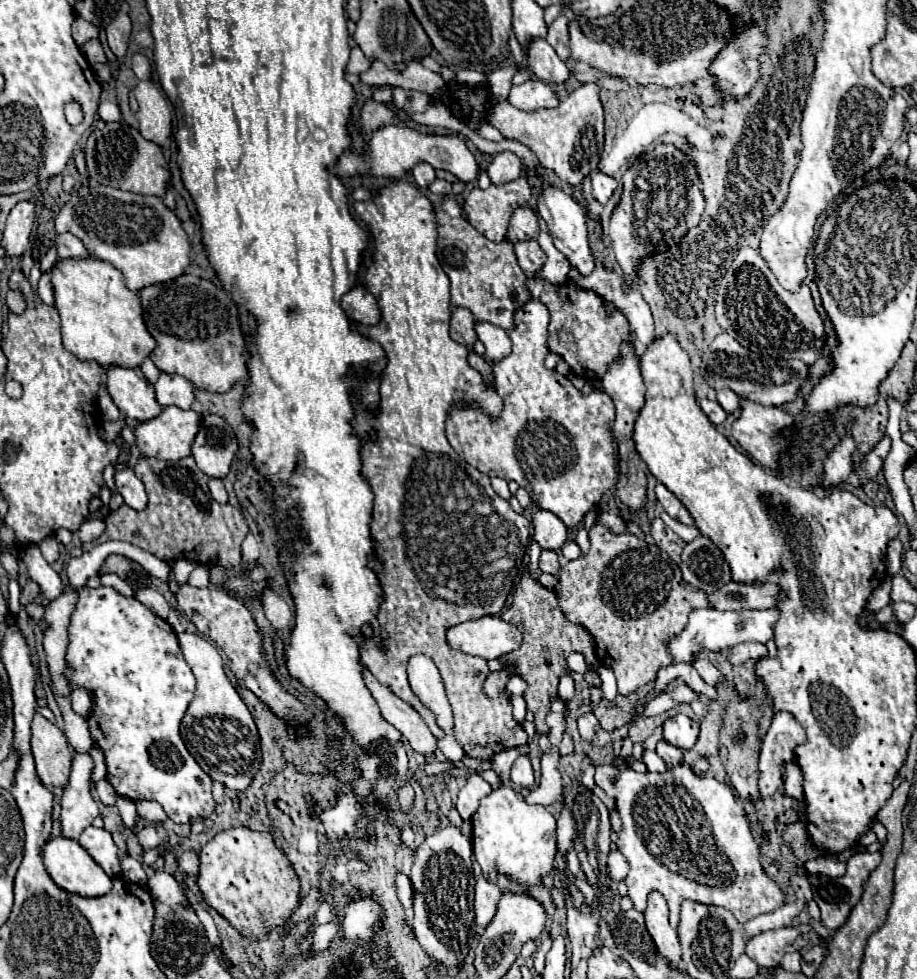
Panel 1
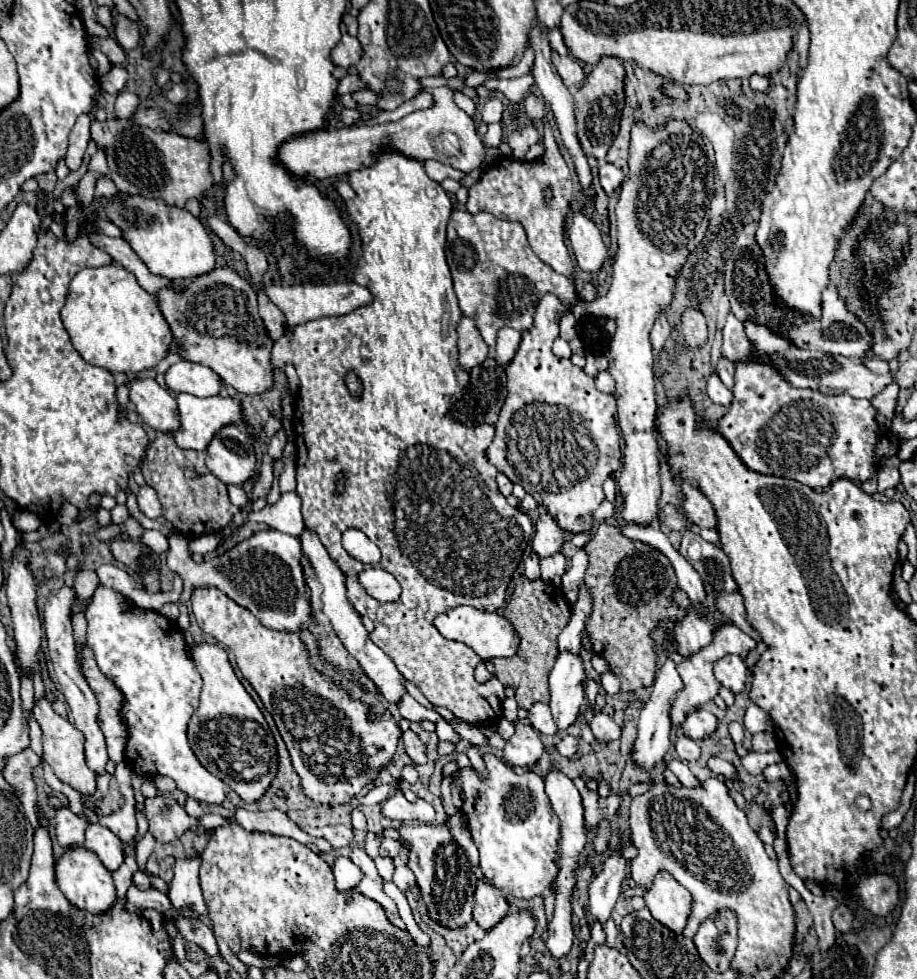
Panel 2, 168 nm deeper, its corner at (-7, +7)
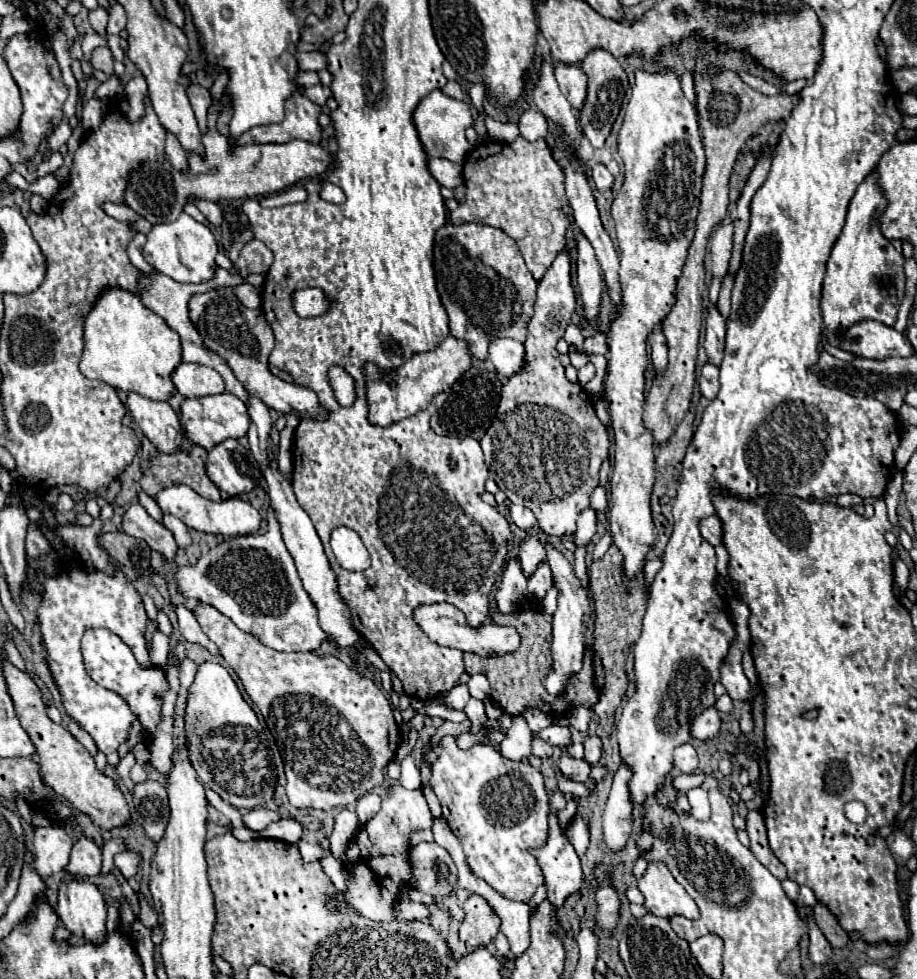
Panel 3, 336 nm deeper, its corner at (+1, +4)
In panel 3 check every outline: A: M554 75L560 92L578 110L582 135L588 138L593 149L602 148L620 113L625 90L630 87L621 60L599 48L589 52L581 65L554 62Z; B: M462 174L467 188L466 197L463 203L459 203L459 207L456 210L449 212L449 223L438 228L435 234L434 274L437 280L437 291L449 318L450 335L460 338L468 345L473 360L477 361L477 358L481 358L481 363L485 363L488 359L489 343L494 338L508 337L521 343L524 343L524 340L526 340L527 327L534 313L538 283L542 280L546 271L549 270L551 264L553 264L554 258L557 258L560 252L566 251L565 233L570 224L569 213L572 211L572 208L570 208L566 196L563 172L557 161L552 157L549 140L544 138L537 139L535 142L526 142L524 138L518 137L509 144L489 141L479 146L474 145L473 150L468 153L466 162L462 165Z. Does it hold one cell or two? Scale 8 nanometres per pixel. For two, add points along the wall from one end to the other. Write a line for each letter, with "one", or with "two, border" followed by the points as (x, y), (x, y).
A: two, border (580, 65), (586, 76), (587, 86), (582, 106), (578, 111)
B: two, border (449, 221), (456, 224), (487, 223), (502, 229), (516, 243), (526, 267), (538, 282)

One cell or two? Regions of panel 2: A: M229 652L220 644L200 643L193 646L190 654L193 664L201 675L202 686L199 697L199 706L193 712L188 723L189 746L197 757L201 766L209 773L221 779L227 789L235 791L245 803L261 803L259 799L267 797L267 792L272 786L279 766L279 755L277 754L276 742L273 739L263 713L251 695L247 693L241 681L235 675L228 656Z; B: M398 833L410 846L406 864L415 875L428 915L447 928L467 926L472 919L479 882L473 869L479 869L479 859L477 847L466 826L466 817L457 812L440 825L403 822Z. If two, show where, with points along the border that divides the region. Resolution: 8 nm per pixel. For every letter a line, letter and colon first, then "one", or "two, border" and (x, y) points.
A: one
B: one

